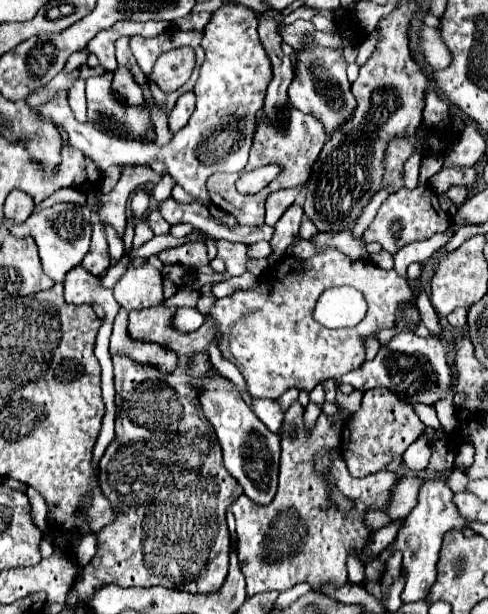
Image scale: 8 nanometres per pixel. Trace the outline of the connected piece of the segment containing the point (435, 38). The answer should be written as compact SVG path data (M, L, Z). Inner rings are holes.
M424 27L424 31L420 33L420 37L424 39L424 55L426 55L426 63L438 71L438 69L446 69L452 63L452 53L448 51L446 43L442 41L438 29L432 27Z

